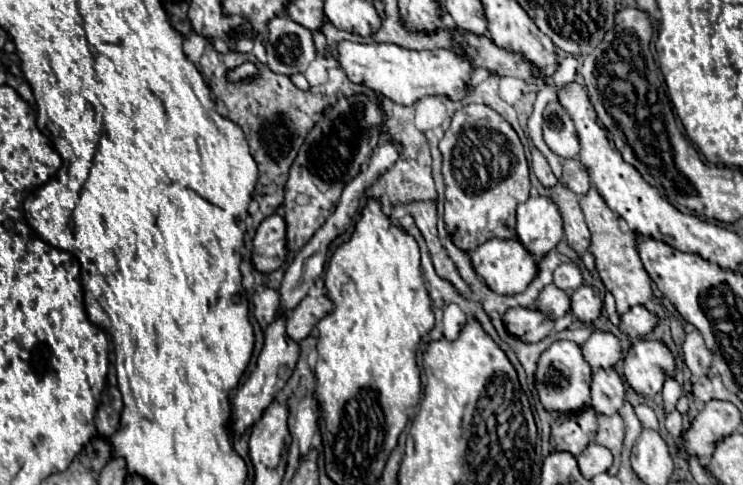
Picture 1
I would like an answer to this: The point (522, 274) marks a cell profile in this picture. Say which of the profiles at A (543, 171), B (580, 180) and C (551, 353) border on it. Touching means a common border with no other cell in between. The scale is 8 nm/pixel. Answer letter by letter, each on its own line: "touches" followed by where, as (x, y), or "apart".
A: apart
B: apart
C: apart

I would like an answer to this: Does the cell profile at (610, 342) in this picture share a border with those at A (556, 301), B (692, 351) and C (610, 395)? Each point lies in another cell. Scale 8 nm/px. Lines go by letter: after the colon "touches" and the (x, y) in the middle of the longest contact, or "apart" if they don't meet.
A: apart
B: apart
C: touches (603, 368)

